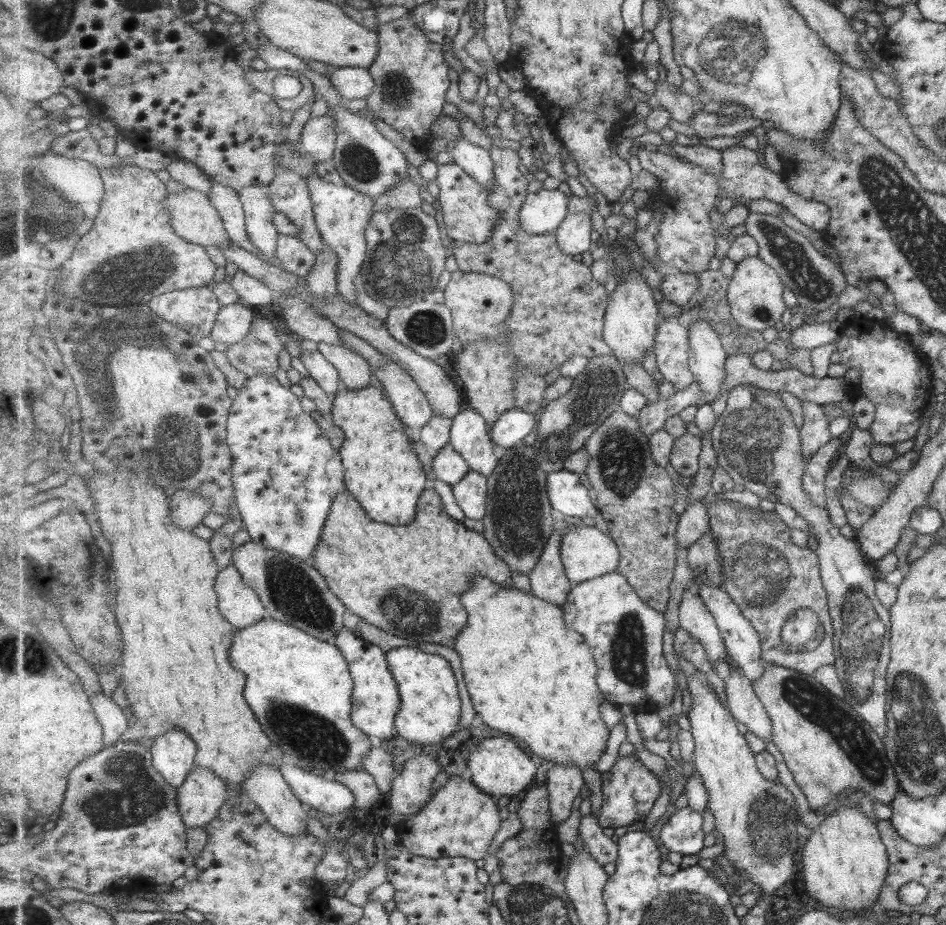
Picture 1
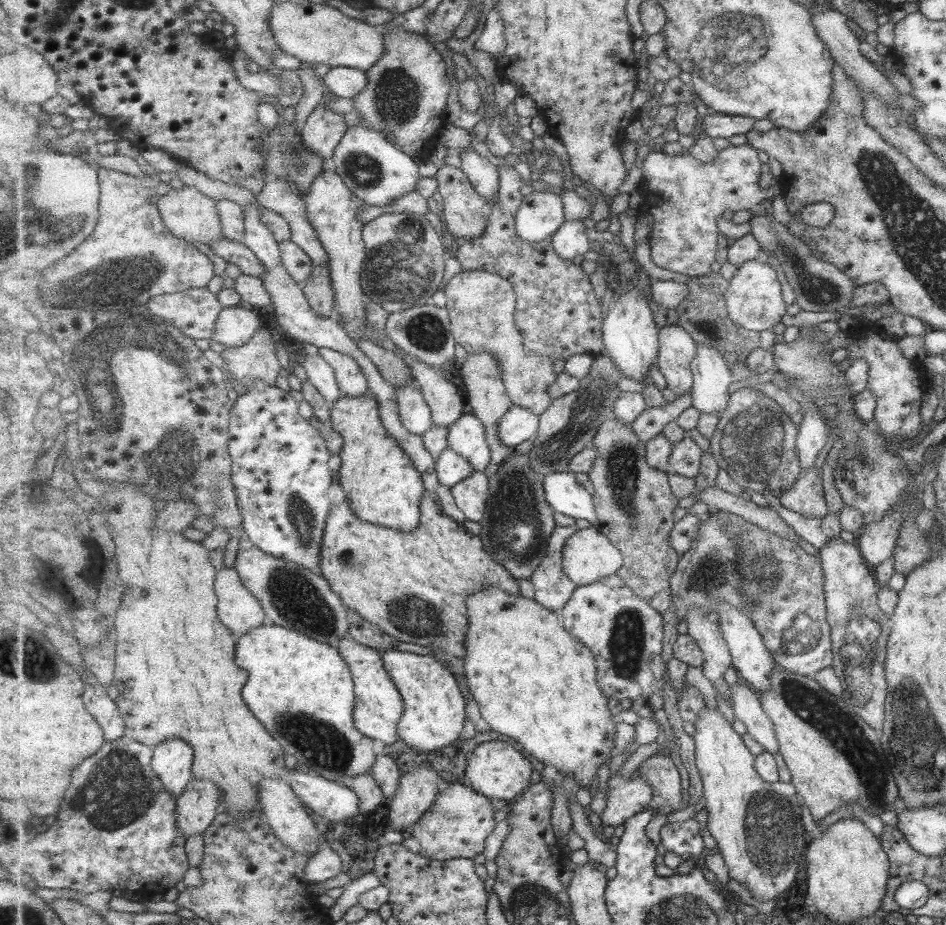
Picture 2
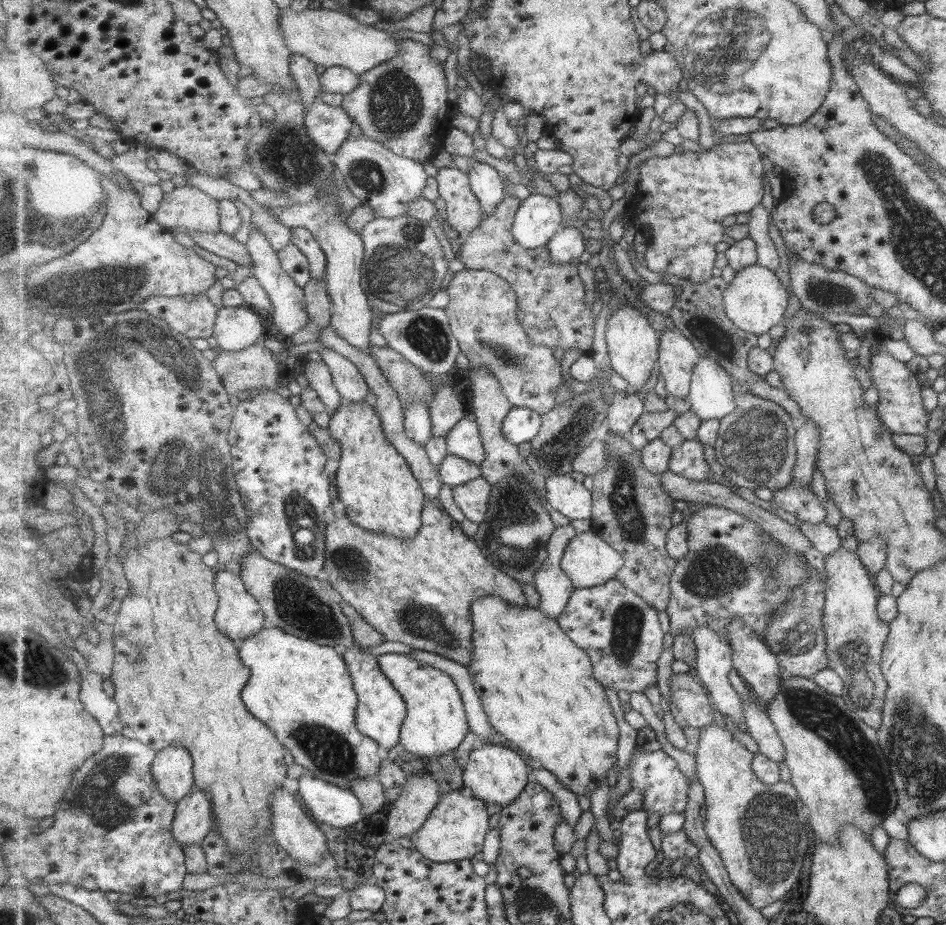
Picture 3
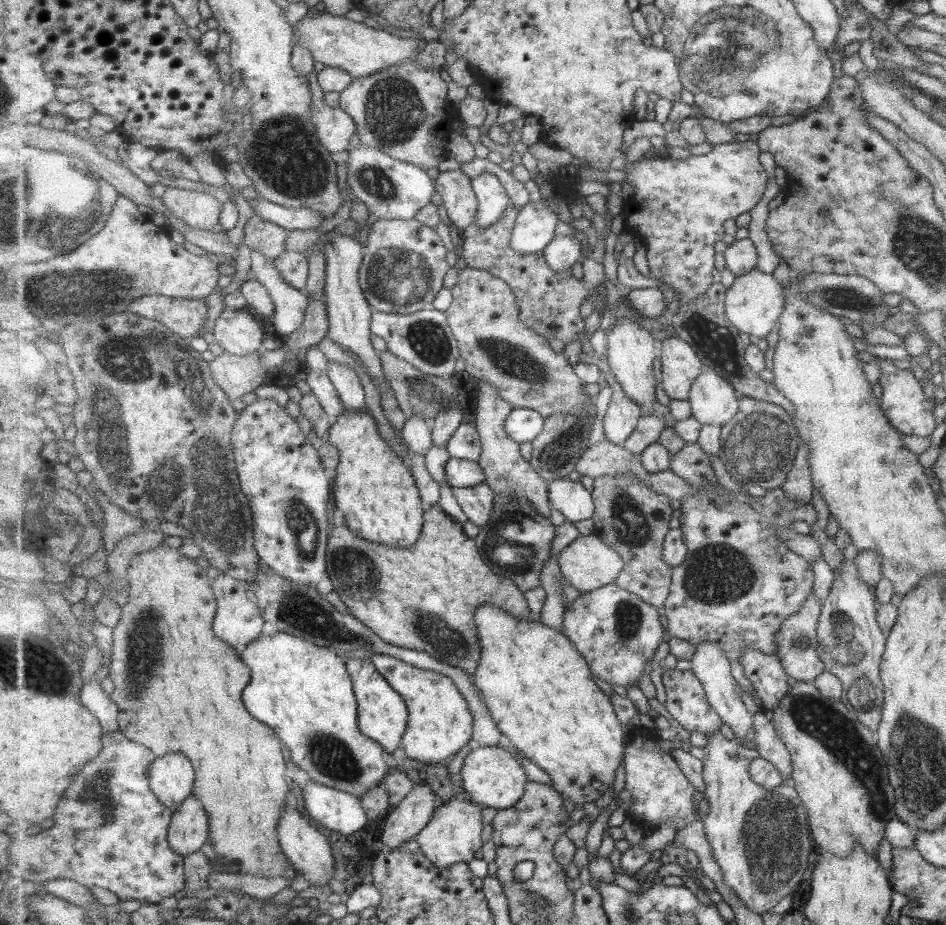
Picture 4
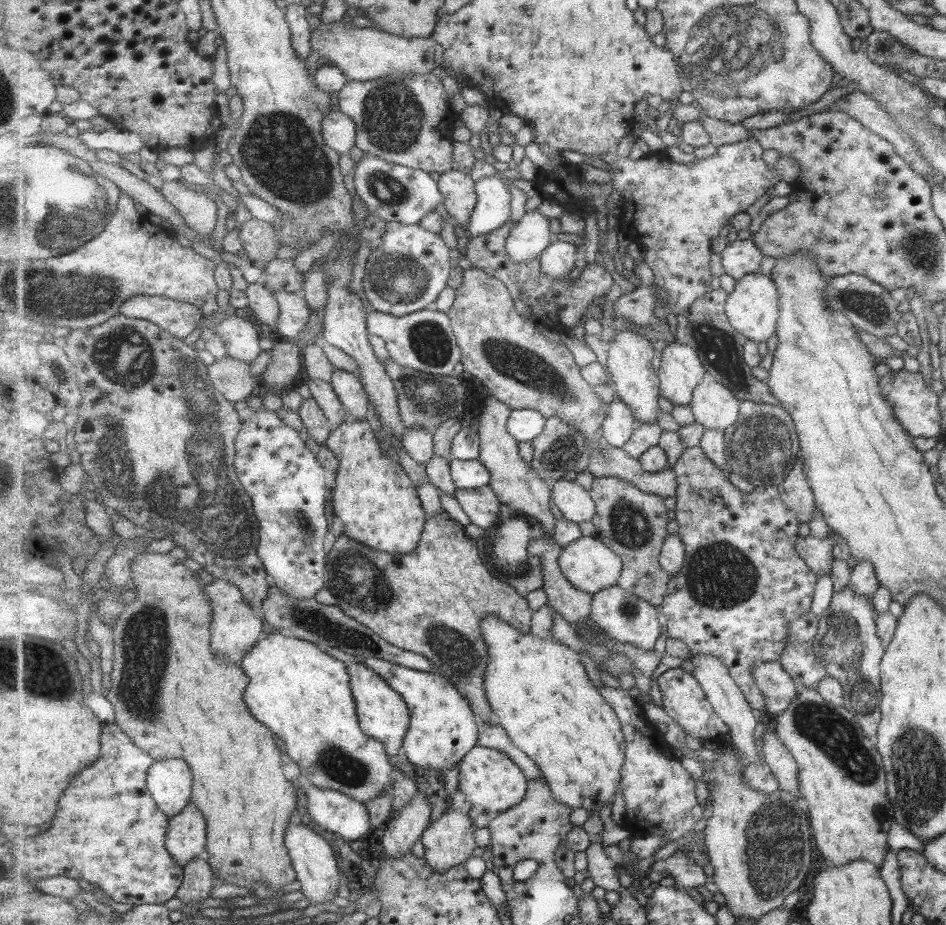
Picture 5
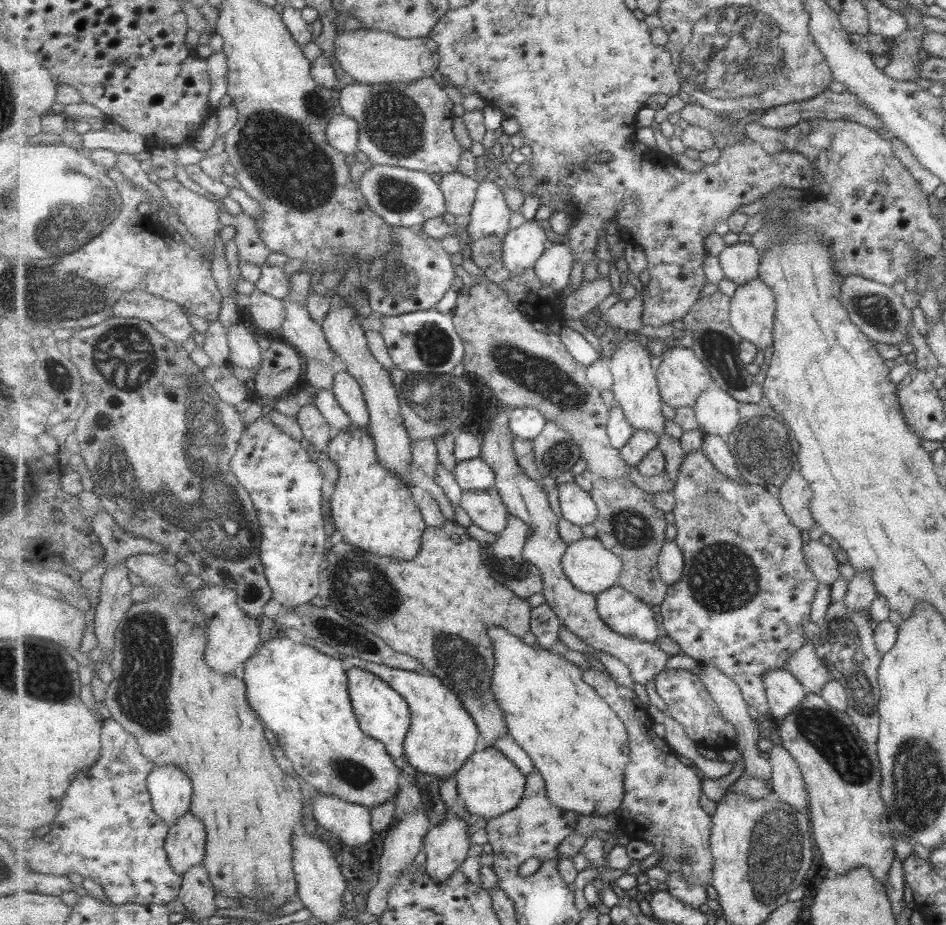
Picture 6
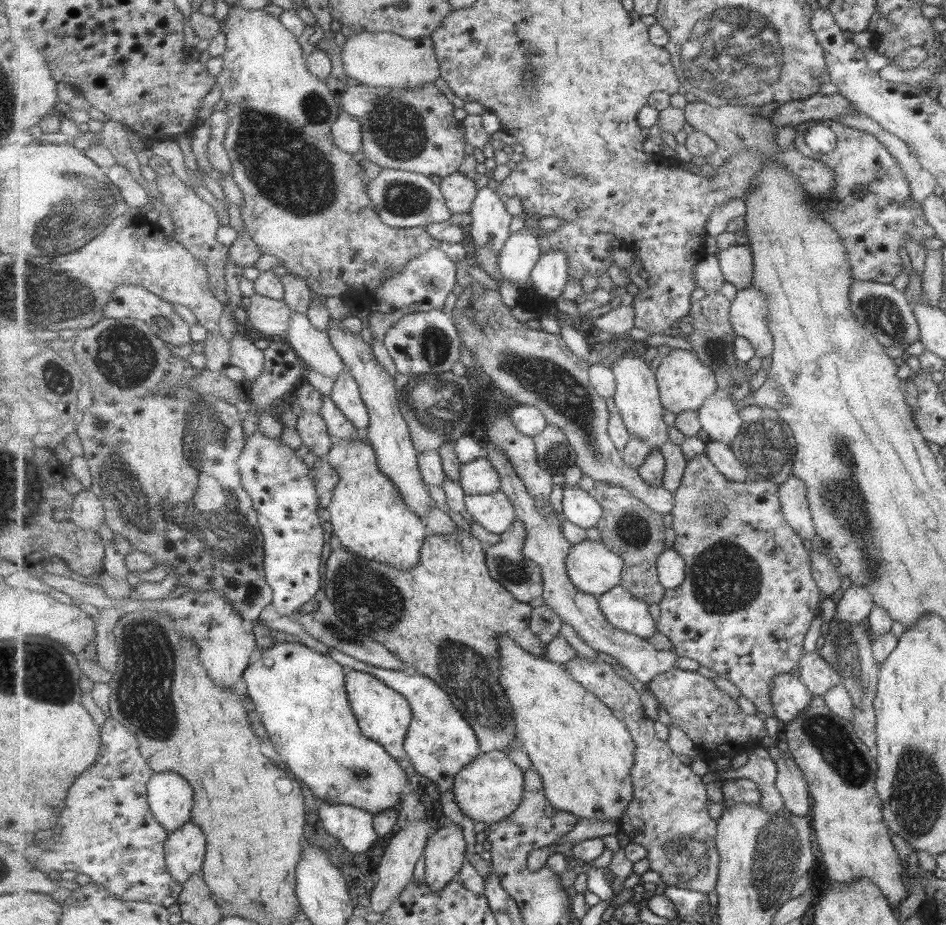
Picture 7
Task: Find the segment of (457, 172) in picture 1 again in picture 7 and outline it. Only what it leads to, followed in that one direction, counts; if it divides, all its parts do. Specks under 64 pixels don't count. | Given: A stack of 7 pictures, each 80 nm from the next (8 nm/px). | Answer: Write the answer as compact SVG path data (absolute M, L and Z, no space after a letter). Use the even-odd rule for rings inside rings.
M460 173L451 174L449 177L438 180L442 193L447 199L447 206L455 214L465 214L472 209L478 195L474 181L474 177Z

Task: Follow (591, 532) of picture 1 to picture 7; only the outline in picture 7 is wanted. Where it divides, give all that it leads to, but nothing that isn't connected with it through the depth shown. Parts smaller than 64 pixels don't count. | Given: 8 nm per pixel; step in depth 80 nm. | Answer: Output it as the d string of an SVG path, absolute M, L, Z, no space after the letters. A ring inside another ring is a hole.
M600 541L574 545L567 559L574 586L591 596L603 596L621 585L626 562Z

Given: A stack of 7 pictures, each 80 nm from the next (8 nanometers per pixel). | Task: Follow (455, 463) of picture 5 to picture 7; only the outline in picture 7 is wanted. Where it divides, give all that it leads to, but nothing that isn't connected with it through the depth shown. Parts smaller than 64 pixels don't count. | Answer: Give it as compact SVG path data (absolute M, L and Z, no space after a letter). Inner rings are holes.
M487 456L462 465L462 487L465 494L493 494L502 488L502 476Z

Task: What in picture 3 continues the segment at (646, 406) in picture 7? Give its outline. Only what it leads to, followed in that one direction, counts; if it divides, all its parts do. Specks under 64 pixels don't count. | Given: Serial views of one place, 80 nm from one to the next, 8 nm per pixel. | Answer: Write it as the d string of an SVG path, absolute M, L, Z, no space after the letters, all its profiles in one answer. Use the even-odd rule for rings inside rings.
M626 305L607 320L605 332L611 367L627 381L632 393L641 390L651 380L651 370L660 357L661 335L652 328L643 308Z

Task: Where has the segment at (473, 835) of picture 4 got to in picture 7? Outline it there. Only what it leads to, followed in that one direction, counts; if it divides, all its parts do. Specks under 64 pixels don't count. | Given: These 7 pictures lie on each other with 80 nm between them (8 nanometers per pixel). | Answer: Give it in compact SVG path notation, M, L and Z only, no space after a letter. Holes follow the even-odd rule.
M447 822L428 839L425 862L425 882L435 892L459 879L466 864L465 850L470 846L465 840L460 824Z

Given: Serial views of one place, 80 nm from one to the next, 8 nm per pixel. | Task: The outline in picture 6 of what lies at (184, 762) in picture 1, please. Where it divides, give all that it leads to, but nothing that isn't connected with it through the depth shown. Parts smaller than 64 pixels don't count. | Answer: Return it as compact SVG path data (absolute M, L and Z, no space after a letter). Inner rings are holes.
M156 766L148 776L154 811L171 827L190 812L194 782L181 766Z

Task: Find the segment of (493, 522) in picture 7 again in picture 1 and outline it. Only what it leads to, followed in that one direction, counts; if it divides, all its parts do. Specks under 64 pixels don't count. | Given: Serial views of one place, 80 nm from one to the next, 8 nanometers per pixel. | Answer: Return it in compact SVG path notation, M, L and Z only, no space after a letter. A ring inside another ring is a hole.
M471 470L459 484L454 485L454 495L467 517L483 520L487 512L487 475Z

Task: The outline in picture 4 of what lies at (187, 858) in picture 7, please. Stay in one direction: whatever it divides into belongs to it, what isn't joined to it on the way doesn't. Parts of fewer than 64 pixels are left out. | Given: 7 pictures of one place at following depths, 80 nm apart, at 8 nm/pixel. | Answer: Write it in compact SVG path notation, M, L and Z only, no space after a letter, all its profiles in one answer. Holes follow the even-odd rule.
M194 793L174 811L169 841L175 851L187 858L199 852L210 840L210 815Z

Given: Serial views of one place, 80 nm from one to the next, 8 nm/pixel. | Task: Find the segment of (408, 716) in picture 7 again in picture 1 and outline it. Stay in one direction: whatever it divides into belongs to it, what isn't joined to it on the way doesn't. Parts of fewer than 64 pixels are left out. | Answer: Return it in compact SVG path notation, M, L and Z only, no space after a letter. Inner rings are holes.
M344 628L337 637L336 646L343 652L345 659L350 663L350 671L354 678L354 710L352 719L354 726L368 736L383 740L391 740L398 731L395 726L399 711L402 709L402 696L390 671L387 653L379 646L369 644L355 634L352 629Z

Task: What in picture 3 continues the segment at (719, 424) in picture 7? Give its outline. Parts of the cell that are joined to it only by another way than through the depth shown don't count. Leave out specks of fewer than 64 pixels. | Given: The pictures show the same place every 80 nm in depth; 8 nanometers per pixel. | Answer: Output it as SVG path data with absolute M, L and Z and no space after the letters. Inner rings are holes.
M704 355L694 369L692 388L687 398L692 412L702 421L727 418L738 408L734 377L717 361Z

